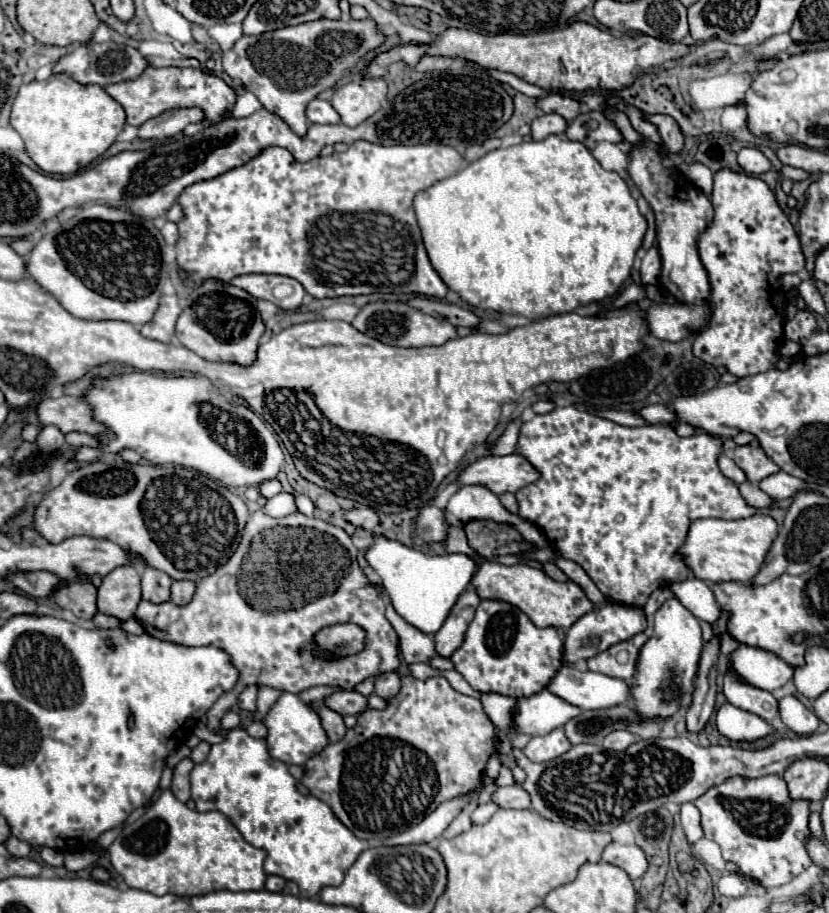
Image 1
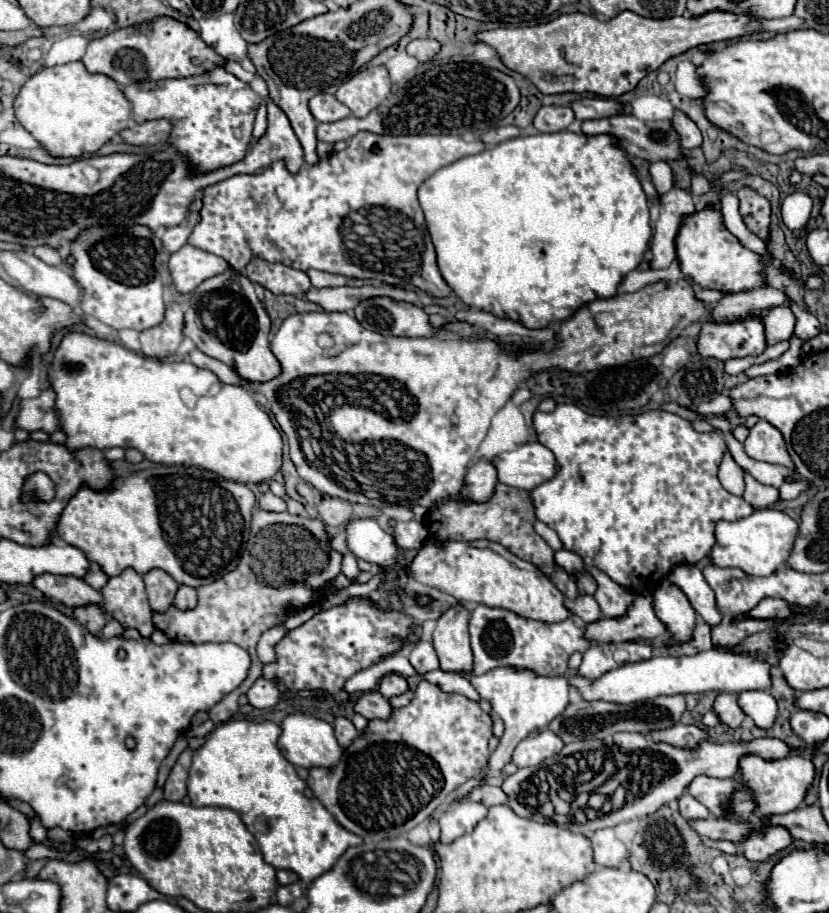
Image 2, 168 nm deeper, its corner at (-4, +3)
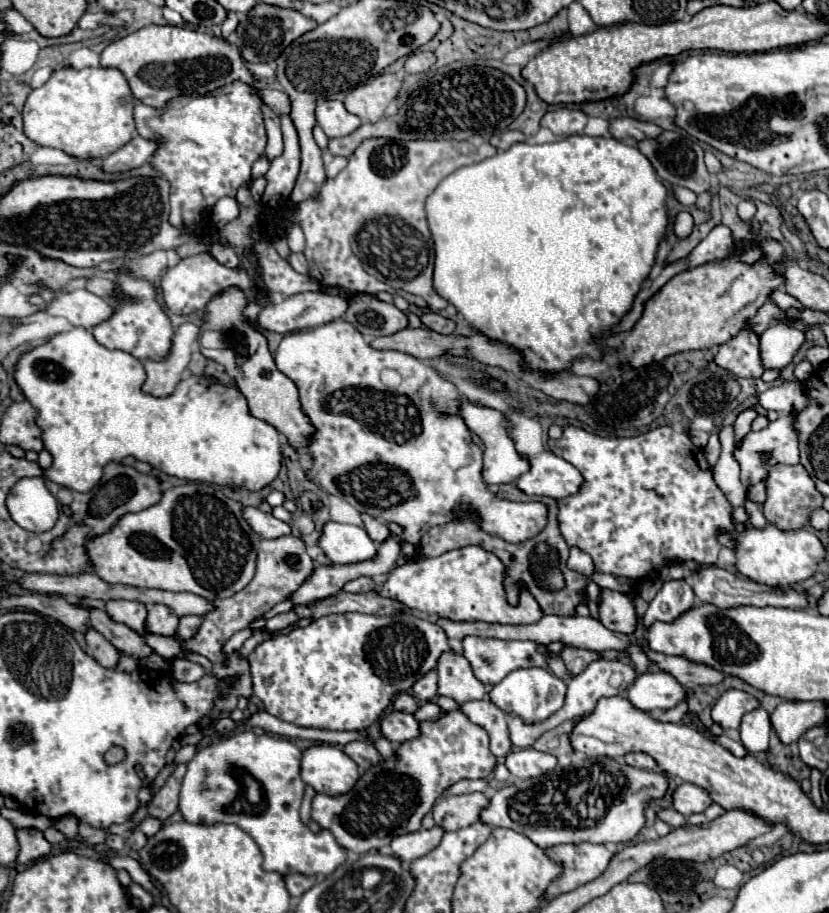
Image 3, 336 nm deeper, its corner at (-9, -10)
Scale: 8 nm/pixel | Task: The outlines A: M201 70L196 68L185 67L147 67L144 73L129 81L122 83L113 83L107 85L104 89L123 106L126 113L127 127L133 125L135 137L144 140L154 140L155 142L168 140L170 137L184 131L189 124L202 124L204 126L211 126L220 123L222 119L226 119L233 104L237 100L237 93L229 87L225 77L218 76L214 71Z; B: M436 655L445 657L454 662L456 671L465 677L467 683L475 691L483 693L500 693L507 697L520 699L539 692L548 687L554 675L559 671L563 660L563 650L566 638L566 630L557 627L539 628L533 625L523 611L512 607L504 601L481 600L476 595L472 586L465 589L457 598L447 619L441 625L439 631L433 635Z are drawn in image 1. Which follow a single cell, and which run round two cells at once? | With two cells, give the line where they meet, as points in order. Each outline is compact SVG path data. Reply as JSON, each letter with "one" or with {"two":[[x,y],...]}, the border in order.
{"A":{"two":[[201,123],[203,113],[200,108],[177,107],[149,118],[136,130]]},"B":{"two":[[481,600],[475,607],[474,615],[468,623],[462,642],[450,658]]}}

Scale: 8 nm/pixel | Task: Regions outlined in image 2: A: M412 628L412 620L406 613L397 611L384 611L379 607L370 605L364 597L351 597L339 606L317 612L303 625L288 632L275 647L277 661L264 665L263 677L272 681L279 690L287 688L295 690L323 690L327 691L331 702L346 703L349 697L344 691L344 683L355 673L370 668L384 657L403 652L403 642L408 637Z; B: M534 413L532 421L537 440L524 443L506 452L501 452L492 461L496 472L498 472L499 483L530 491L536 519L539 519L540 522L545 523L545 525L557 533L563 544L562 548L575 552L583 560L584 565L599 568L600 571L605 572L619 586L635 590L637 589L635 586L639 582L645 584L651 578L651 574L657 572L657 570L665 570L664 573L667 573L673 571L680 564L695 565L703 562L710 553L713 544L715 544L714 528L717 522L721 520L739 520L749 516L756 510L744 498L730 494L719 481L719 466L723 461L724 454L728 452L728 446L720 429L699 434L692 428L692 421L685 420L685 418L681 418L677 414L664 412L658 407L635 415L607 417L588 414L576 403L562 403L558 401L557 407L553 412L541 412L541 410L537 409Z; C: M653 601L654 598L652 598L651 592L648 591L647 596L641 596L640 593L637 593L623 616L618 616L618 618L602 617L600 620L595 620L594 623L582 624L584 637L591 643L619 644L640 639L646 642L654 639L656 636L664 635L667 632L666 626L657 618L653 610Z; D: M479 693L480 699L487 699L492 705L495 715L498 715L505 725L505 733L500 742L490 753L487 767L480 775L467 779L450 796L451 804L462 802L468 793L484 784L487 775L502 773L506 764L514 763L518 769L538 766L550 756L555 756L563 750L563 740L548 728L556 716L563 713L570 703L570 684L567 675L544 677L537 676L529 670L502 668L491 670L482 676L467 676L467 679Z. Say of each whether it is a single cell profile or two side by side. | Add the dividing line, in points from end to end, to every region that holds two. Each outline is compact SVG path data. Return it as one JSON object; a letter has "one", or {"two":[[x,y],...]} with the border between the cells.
{"A":"one","B":{"two":[[535,441],[539,441],[552,453],[556,462],[556,472],[530,491]]},"C":"one","D":{"two":[[547,727],[542,727],[526,737],[511,753],[512,762]]}}

